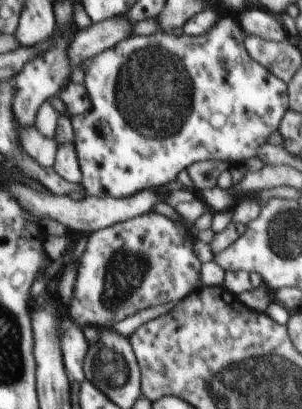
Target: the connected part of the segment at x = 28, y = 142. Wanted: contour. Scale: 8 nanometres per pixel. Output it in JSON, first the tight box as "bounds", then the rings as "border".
{"bounds":[18,125,57,167],"border":[[[33,125],[21,127],[18,132],[25,159],[33,159],[41,166],[53,167],[56,161],[57,142],[41,134]]]}

